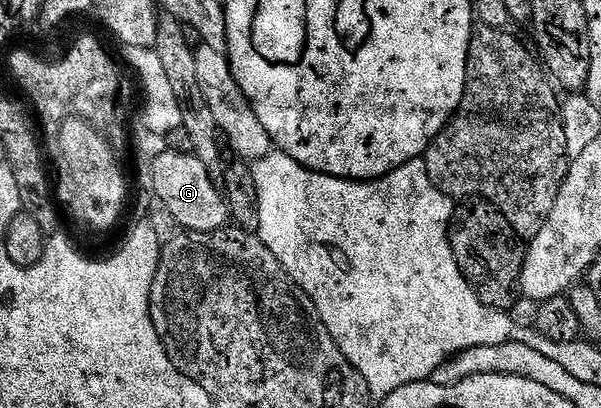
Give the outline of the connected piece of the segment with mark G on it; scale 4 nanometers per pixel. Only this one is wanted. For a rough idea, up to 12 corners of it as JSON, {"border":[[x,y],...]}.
{"border":[[194,153],[150,159],[156,196],[184,231],[213,232],[231,210]]}

